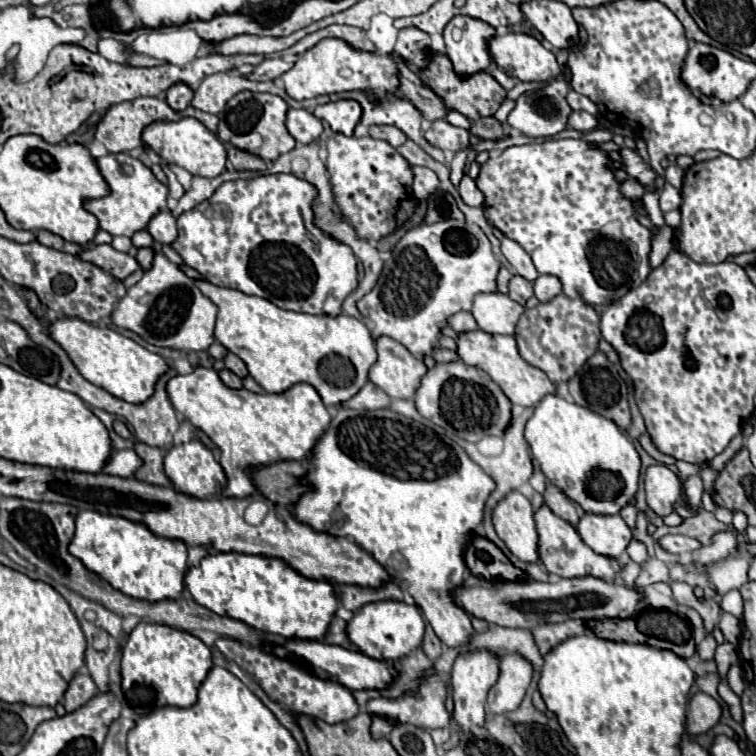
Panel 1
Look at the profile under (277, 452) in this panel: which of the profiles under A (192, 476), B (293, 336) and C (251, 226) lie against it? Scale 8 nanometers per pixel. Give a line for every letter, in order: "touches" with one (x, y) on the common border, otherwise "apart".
A: touches (223, 470)
B: touches (297, 383)
C: apart

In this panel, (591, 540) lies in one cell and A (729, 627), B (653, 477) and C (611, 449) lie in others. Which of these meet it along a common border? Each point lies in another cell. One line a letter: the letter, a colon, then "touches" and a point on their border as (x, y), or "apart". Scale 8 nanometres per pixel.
A: apart
B: apart
C: touches (601, 514)

